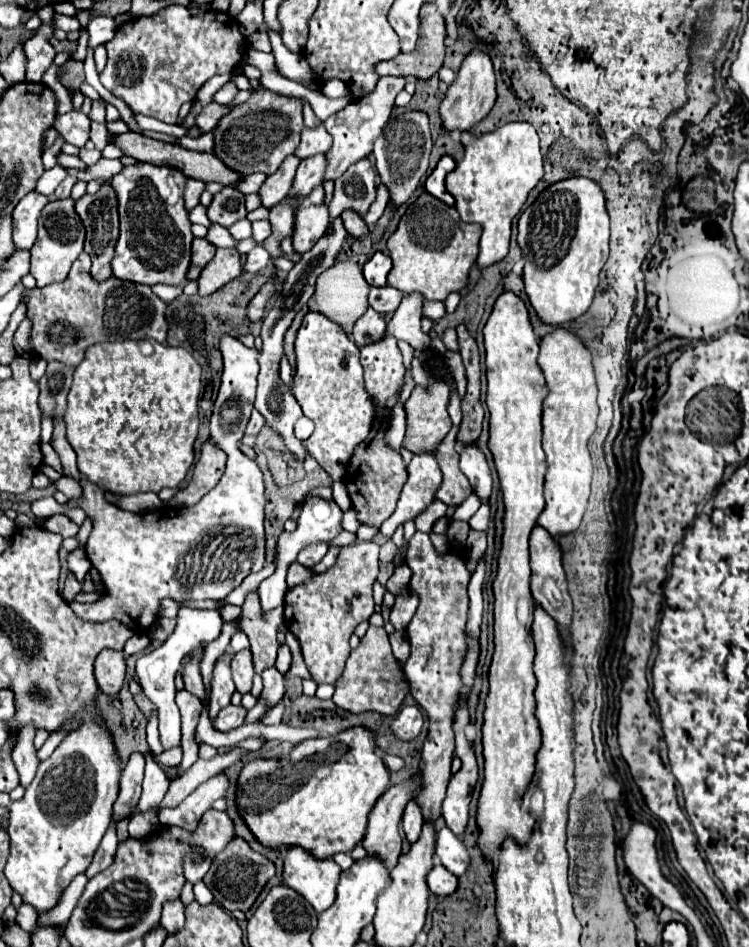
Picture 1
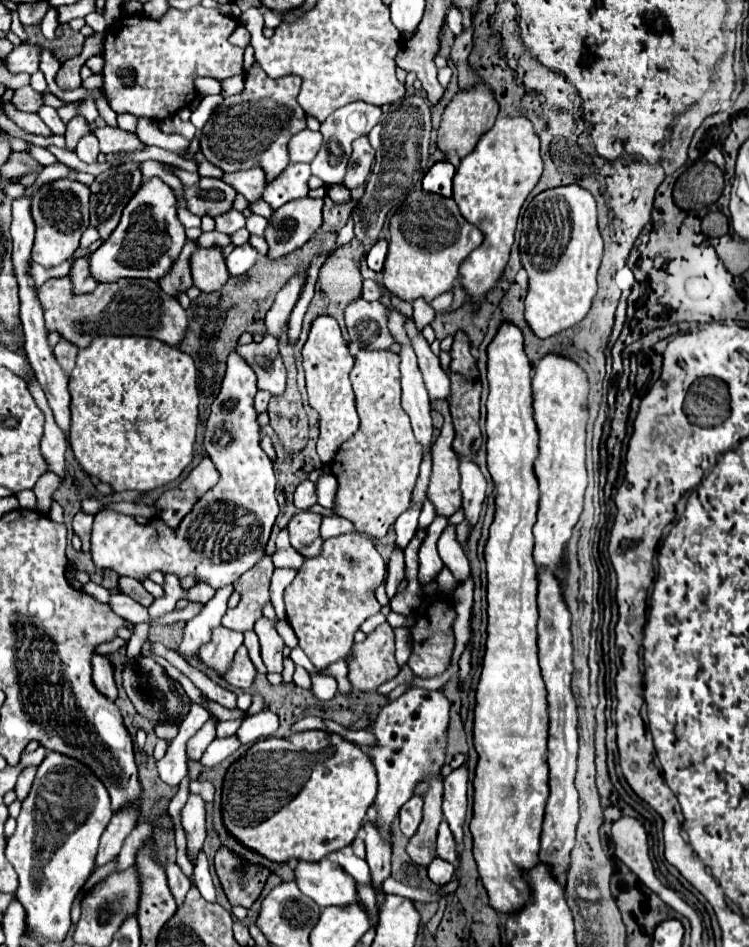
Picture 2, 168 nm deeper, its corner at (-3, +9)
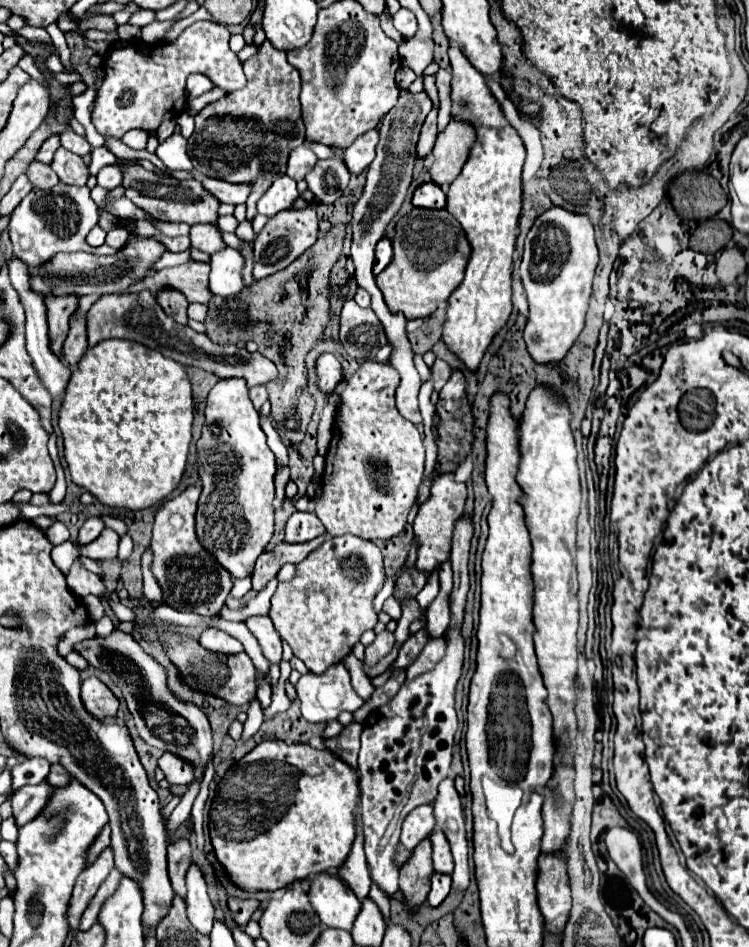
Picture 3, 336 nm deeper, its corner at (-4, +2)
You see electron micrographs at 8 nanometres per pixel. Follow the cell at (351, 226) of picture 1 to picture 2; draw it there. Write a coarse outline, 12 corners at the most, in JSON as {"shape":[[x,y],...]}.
{"shape":[[328,185],[326,195],[334,203],[350,201],[344,185]]}

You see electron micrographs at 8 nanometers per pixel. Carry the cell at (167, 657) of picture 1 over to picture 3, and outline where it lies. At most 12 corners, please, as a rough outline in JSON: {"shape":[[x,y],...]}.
{"shape":[[129,535],[121,537],[118,558],[122,564],[131,555],[133,540]]}

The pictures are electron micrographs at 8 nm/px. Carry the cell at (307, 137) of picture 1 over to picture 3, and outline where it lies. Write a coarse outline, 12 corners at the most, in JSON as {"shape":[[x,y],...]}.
{"shape":[[303,144],[289,154],[287,174],[303,180],[317,156]]}

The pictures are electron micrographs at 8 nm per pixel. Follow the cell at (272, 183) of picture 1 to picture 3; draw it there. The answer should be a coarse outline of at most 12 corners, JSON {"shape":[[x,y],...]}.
{"shape":[[209,176],[199,180],[217,196],[233,206],[243,204],[251,184],[231,184]]}

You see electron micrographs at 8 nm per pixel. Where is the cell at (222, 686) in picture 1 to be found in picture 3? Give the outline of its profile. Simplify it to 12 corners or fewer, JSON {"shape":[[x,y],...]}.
{"shape":[[217,628],[203,630],[199,644],[215,654],[243,652],[243,644]]}

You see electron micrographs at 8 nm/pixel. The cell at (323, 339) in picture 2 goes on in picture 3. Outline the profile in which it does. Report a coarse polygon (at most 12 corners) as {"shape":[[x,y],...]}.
{"shape":[[335,354],[317,358],[317,388],[341,404],[345,386],[341,362]]}

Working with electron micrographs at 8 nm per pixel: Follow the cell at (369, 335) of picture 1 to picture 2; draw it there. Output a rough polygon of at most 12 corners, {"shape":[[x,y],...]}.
{"shape":[[352,301],[344,311],[360,349],[394,343],[380,301]]}

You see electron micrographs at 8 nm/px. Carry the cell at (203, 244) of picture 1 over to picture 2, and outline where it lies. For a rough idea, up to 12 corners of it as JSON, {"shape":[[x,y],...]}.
{"shape":[[188,241],[172,269],[158,279],[164,293],[176,297],[192,287],[188,259],[196,249]]}

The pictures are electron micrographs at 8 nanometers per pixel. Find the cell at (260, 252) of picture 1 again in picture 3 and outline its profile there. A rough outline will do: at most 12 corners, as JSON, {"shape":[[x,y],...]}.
{"shape":[[225,248],[211,256],[209,288],[233,296],[245,288],[245,258]]}

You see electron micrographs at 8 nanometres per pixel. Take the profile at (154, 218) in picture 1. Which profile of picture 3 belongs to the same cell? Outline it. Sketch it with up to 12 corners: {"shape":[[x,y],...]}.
{"shape":[[123,220],[111,256],[55,256],[31,268],[43,294],[123,294],[167,252]]}

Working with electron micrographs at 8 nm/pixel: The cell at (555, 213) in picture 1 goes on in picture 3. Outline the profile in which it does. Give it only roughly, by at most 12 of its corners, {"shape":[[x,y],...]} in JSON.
{"shape":[[551,206],[525,238],[525,342],[559,362],[581,334],[599,252]]}

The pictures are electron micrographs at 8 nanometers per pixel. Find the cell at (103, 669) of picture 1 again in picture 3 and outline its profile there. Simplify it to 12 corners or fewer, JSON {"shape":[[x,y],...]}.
{"shape":[[95,676],[81,684],[93,716],[115,716],[119,700]]}

